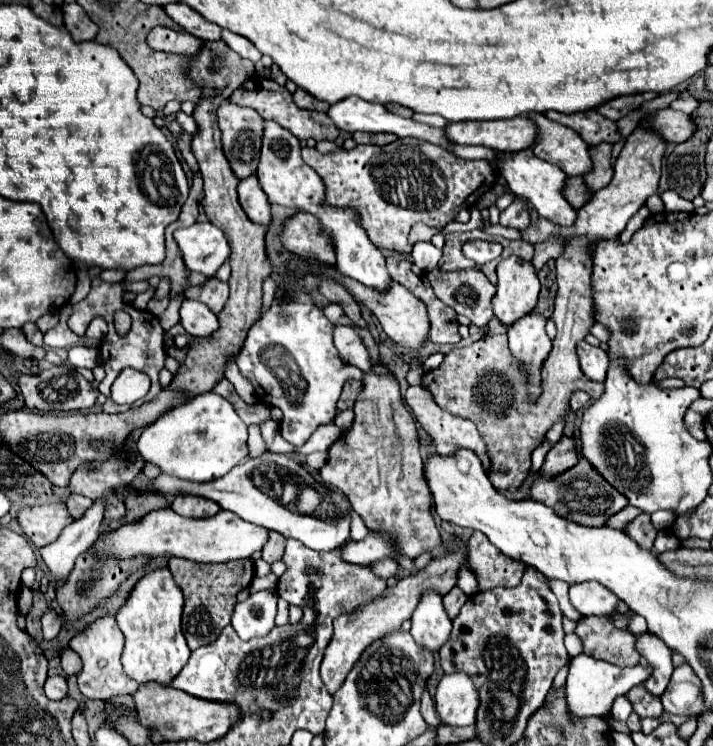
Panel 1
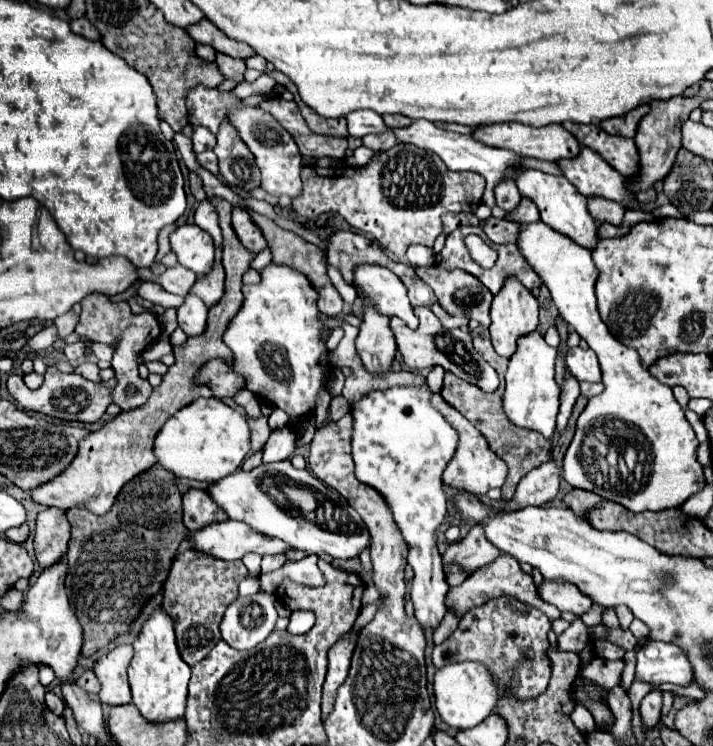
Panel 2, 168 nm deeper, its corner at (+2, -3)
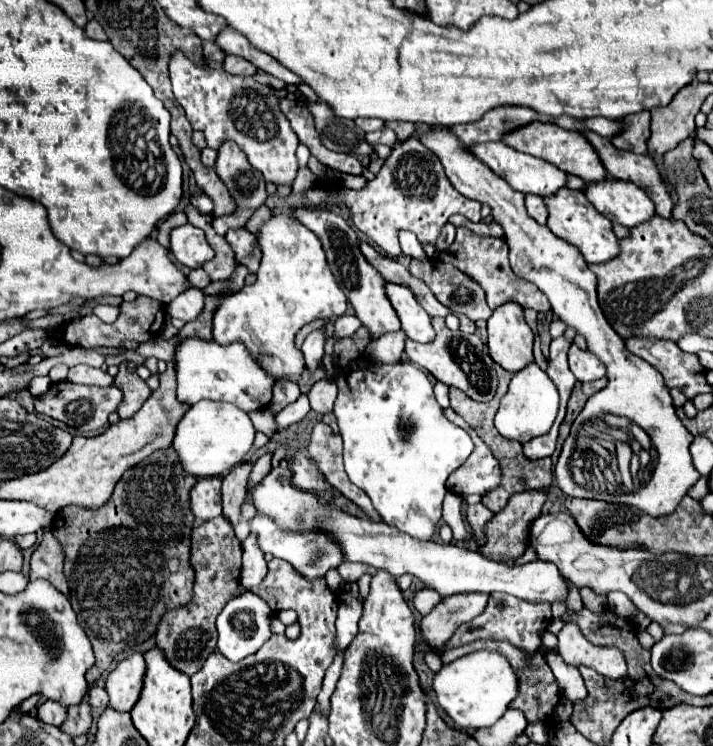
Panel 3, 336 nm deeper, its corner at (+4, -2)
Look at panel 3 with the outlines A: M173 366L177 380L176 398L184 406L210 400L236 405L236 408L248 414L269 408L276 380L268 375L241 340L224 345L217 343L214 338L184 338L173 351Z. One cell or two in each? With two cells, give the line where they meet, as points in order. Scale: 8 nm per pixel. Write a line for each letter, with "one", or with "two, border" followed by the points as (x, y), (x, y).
A: one

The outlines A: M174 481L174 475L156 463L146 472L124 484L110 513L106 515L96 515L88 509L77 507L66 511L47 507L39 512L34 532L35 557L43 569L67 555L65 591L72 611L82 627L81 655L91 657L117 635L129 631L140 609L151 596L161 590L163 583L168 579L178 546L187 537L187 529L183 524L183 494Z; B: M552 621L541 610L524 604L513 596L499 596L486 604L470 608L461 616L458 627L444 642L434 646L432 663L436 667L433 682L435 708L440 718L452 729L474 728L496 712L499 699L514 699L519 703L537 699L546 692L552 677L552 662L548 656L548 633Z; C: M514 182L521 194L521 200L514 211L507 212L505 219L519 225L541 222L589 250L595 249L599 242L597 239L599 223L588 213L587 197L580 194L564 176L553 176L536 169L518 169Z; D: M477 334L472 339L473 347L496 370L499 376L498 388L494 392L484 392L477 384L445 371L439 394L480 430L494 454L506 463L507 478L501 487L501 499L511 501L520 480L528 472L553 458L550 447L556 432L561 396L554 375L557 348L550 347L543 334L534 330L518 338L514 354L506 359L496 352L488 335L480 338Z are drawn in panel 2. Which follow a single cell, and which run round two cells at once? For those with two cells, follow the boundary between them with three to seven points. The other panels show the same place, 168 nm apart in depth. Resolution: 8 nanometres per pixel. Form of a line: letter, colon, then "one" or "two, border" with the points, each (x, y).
A: two, border (65, 511), (70, 527), (70, 537), (66, 553)
B: two, border (436, 669), (455, 661), (478, 661), (490, 672), (496, 685), (498, 699)
C: two, border (521, 197), (526, 197), (537, 207), (540, 221)
D: two, border (509, 359), (504, 372), (503, 411), (513, 423), (535, 430), (543, 438), (550, 441)

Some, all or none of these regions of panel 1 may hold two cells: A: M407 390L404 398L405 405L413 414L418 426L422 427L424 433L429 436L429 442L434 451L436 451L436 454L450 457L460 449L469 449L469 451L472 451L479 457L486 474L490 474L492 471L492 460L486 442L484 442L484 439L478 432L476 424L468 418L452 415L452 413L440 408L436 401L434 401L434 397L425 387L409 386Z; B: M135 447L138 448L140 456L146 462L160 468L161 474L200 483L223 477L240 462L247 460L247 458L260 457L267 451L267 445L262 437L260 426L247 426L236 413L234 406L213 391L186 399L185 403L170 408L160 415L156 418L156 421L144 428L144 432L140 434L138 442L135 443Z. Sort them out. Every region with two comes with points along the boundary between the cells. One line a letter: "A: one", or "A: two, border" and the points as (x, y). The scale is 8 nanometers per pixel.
A: one
B: two, border (247, 426), (246, 446), (249, 457)

